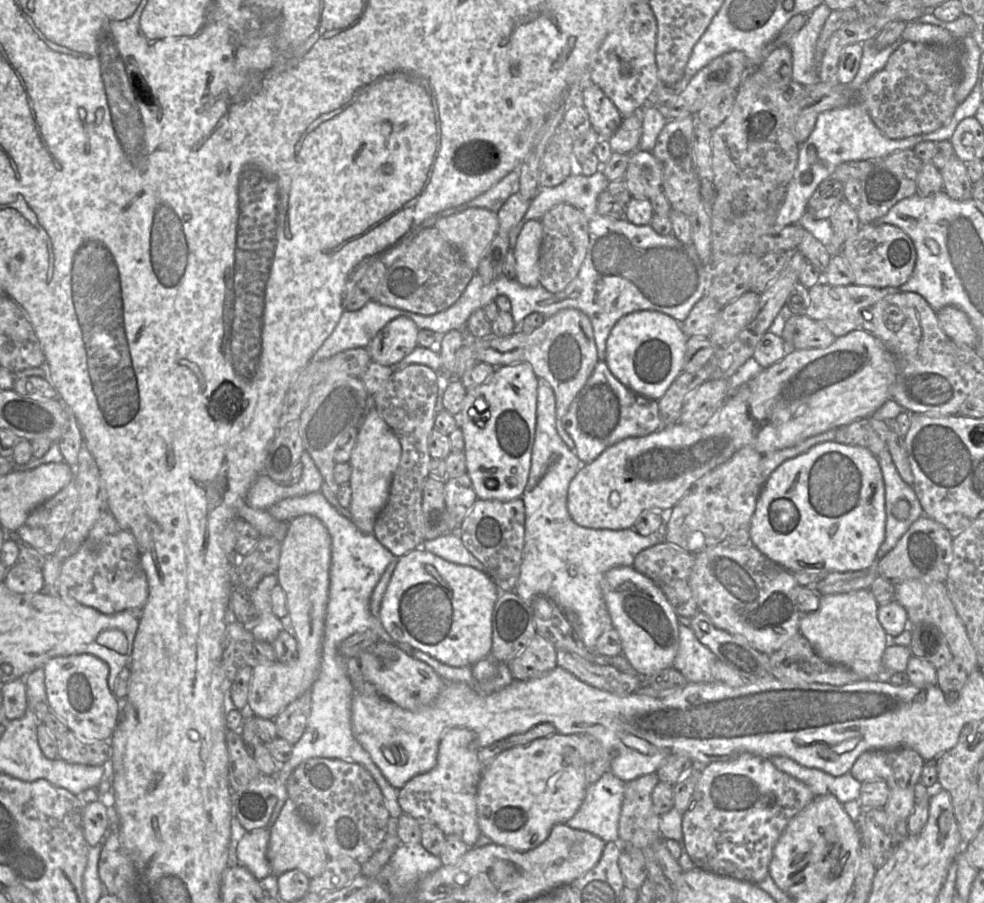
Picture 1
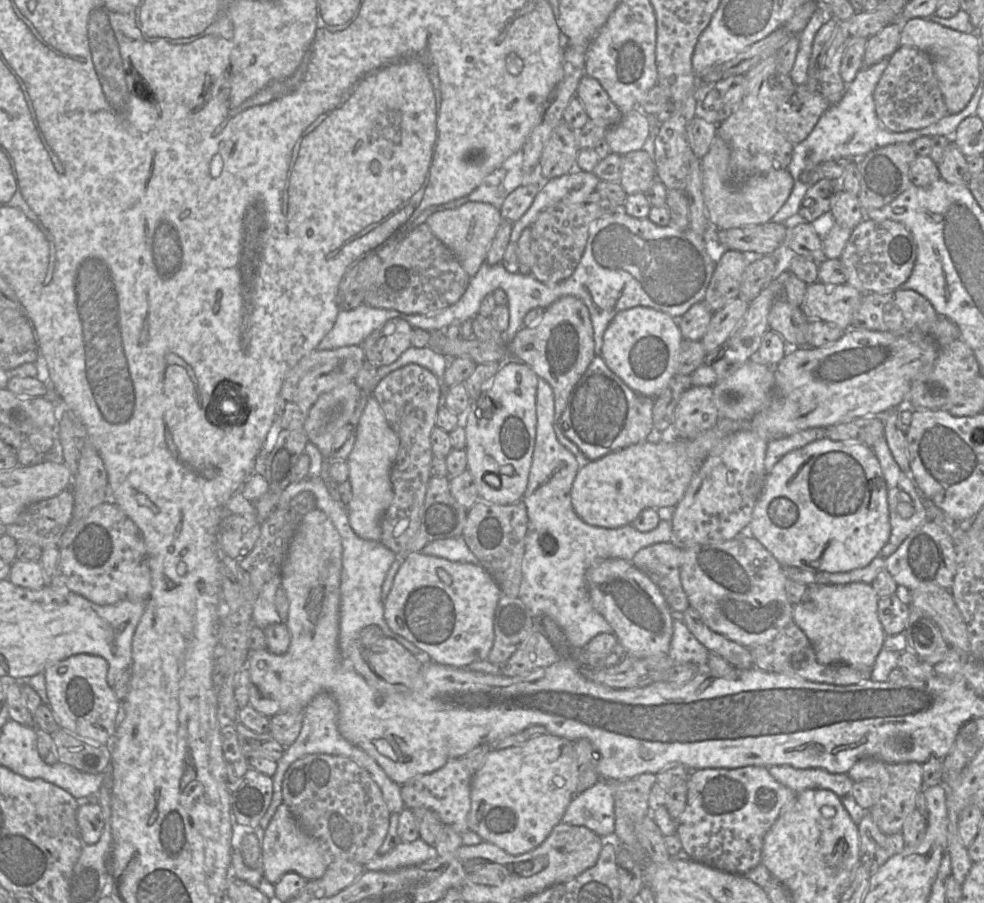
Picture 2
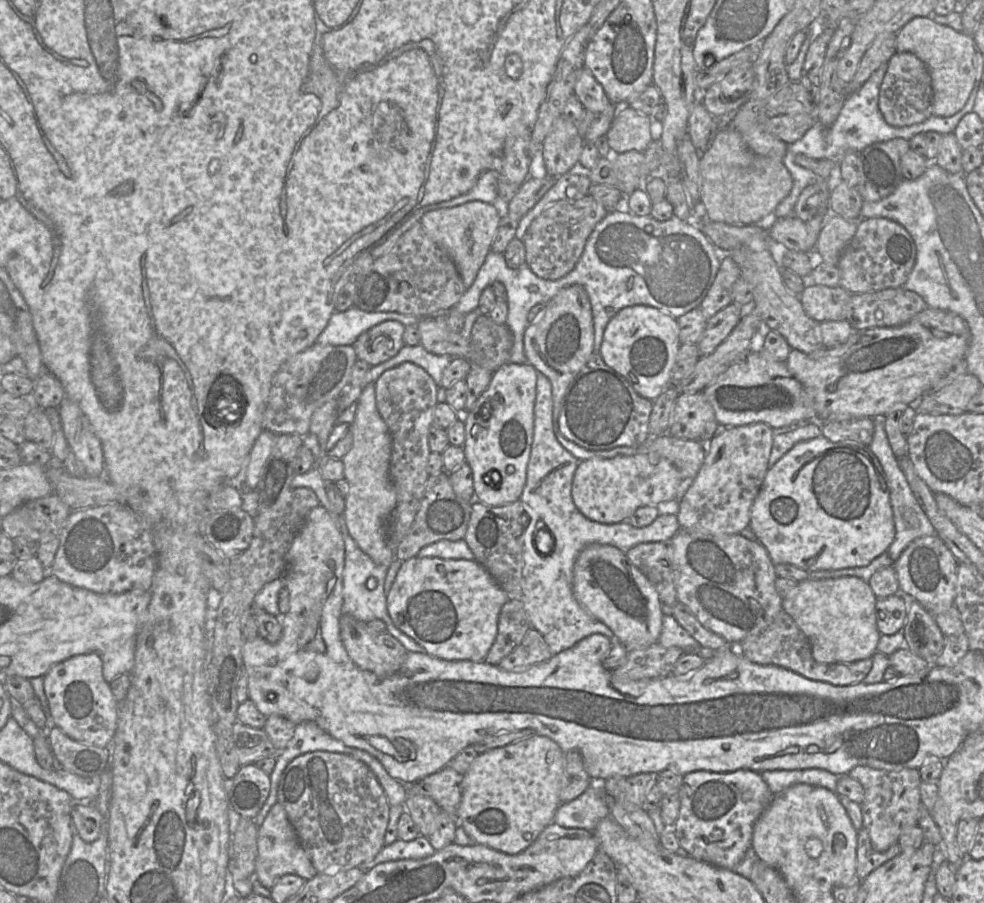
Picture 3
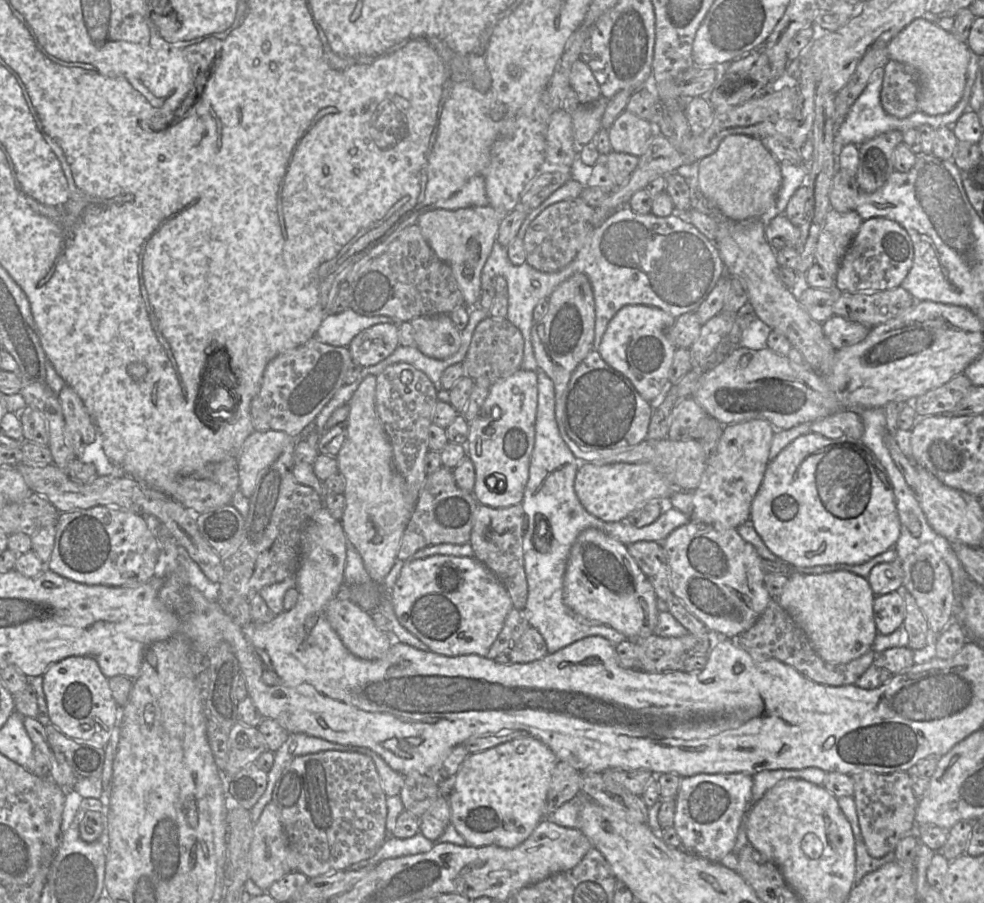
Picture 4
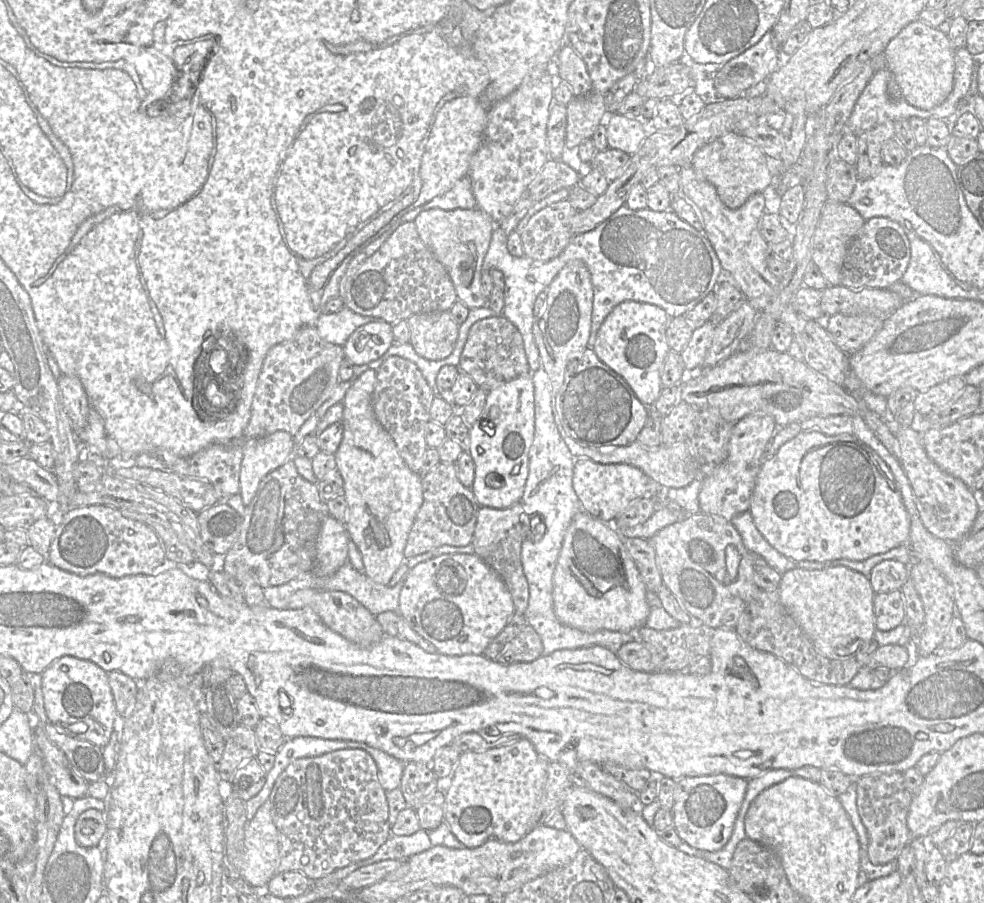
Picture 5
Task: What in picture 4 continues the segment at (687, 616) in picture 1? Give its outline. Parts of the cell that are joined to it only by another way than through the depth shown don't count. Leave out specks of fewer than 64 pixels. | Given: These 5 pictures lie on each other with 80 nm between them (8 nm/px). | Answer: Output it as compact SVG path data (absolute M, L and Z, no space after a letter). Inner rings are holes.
M637 541L626 546L630 556L653 586L657 598L666 602L674 596L670 588L669 563L662 544Z

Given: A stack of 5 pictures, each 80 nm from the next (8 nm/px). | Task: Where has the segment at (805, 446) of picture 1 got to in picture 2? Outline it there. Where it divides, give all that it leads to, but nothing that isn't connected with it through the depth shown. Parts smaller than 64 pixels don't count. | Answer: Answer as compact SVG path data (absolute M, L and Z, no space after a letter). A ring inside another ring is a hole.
M809 428L768 442L765 468L769 473L789 452L826 437L826 428Z

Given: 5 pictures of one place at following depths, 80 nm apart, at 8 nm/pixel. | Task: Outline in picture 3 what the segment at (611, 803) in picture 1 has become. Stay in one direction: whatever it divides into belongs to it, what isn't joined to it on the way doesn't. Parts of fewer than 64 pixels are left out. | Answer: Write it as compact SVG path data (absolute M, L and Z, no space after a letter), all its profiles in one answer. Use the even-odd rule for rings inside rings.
M594 778L580 796L558 807L553 822L566 828L594 831L598 823L610 815L604 783L605 779Z

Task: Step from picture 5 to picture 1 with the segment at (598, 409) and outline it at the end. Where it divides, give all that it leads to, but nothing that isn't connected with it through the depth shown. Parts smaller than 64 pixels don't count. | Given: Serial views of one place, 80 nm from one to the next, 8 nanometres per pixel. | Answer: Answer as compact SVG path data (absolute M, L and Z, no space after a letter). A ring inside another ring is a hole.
M599 360L583 388L576 395L563 418L566 432L575 443L575 454L582 464L596 459L604 450L631 437L644 437L662 428L658 400L636 394L622 384L609 370L604 360Z

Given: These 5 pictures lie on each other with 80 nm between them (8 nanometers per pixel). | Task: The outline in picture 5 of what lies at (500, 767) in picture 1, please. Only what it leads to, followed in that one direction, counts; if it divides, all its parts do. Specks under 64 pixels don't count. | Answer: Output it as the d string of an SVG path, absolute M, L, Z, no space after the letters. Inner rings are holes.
M526 738L484 752L462 752L450 775L439 779L439 789L445 796L444 821L468 848L479 847L490 839L506 843L517 842L528 832L529 821L547 779L548 761L550 760L543 758Z

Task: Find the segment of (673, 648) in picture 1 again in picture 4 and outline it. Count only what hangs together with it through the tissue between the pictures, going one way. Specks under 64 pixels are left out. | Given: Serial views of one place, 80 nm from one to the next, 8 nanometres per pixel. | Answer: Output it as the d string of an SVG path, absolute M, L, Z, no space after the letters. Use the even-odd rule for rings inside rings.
M595 528L582 531L571 547L563 597L580 618L609 626L626 639L649 636L657 624L659 610L653 586L630 556L627 546Z

